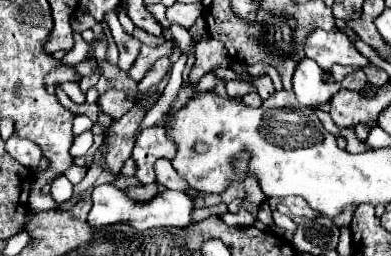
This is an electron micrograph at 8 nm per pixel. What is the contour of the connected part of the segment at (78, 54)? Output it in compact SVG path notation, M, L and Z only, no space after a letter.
M79 32L74 33L73 39L75 41L73 50L71 50L71 52L67 52L67 54L61 58L61 64L63 64L63 66L75 66L75 64L83 62L83 60L85 60L85 56L87 56L89 44L81 38L81 34Z

